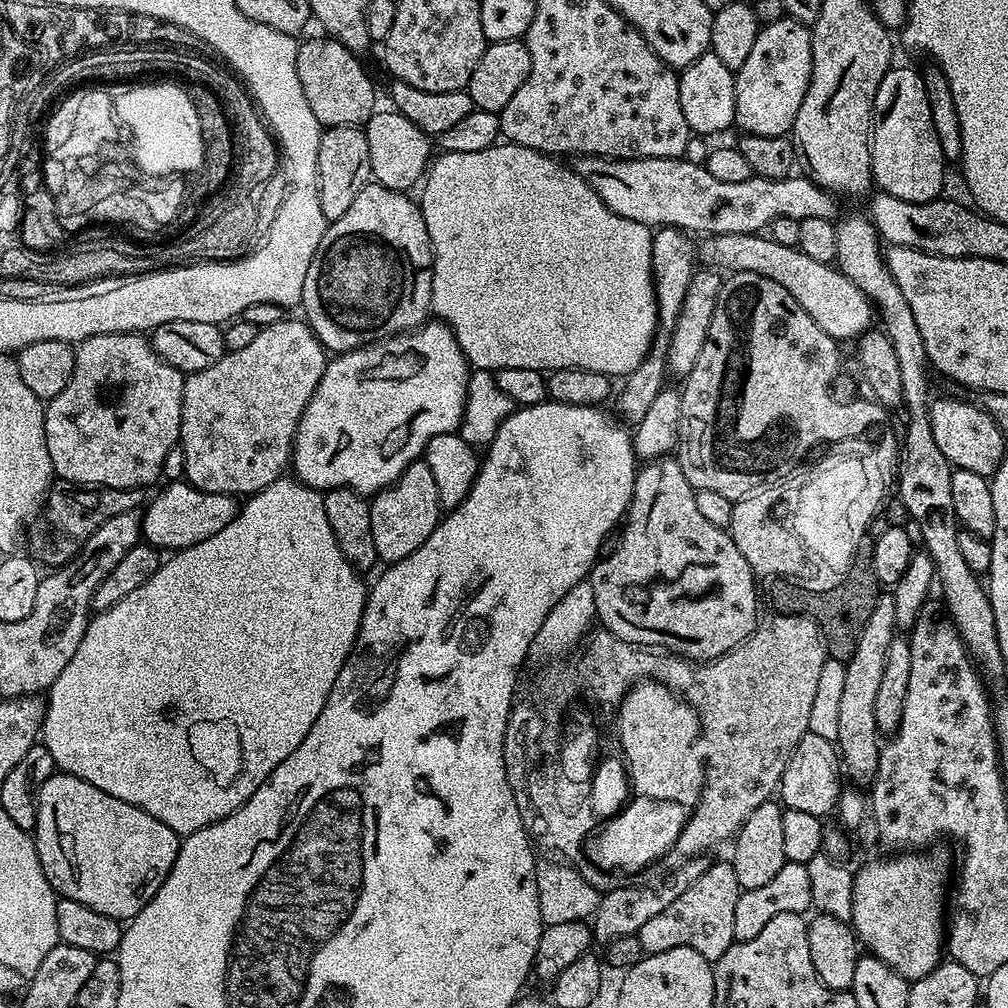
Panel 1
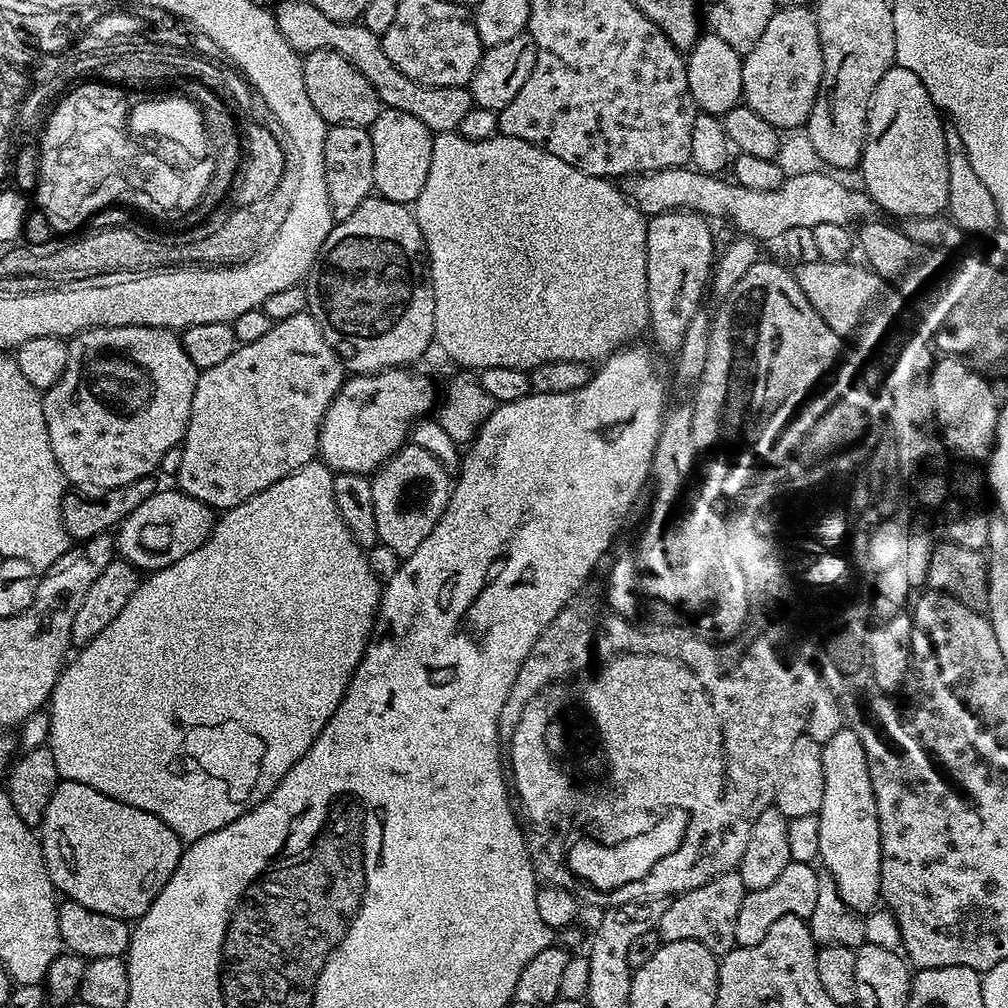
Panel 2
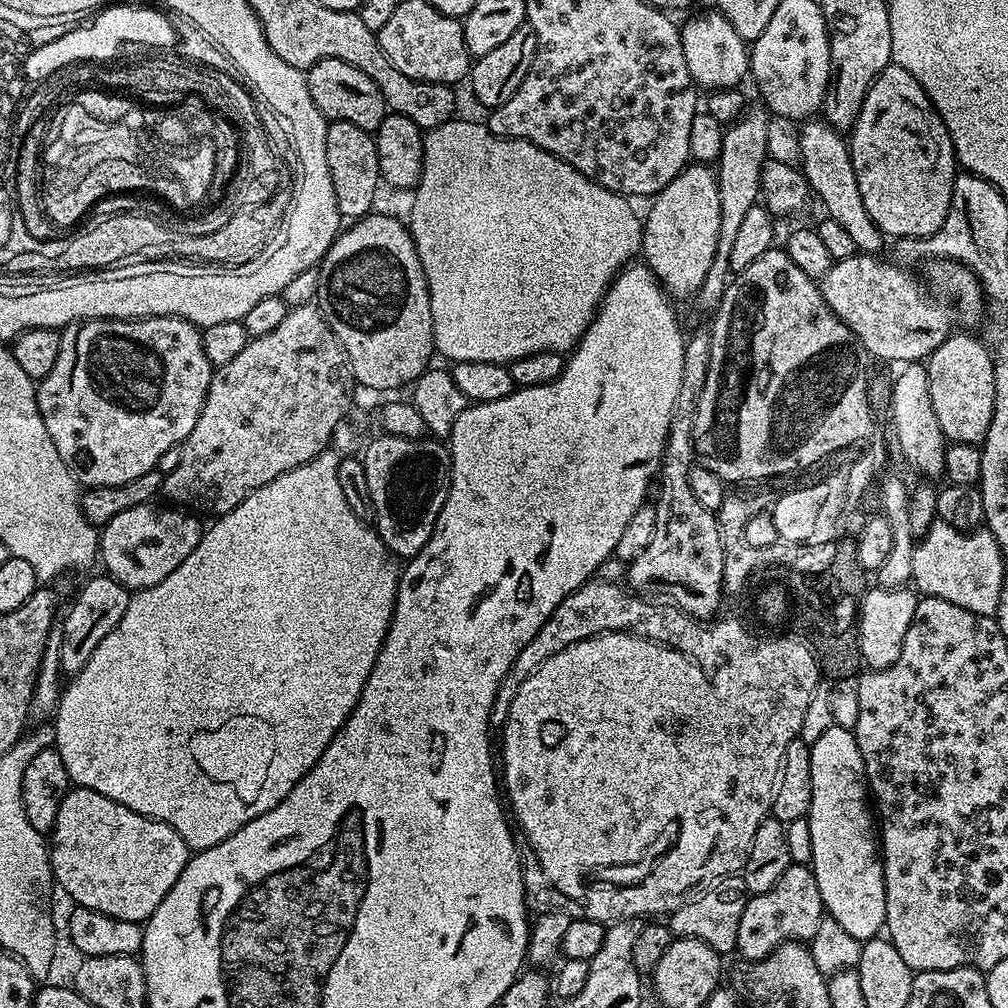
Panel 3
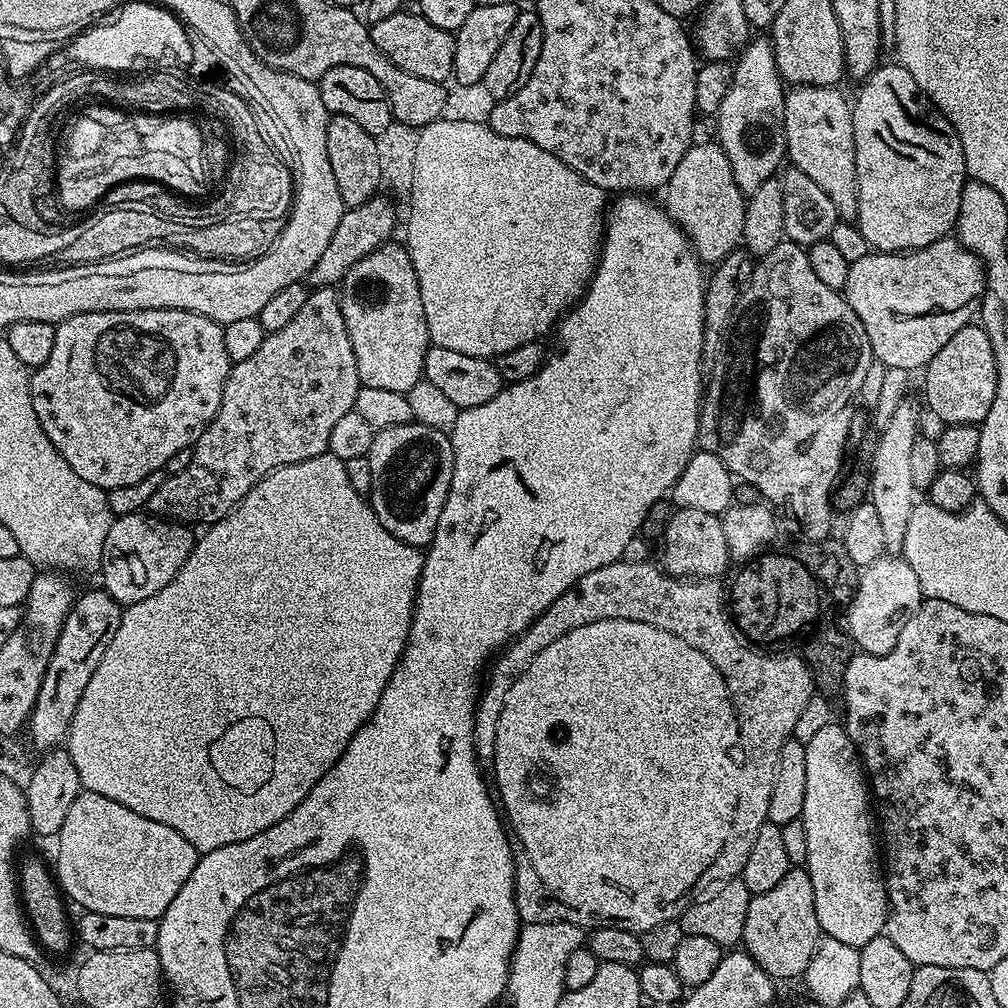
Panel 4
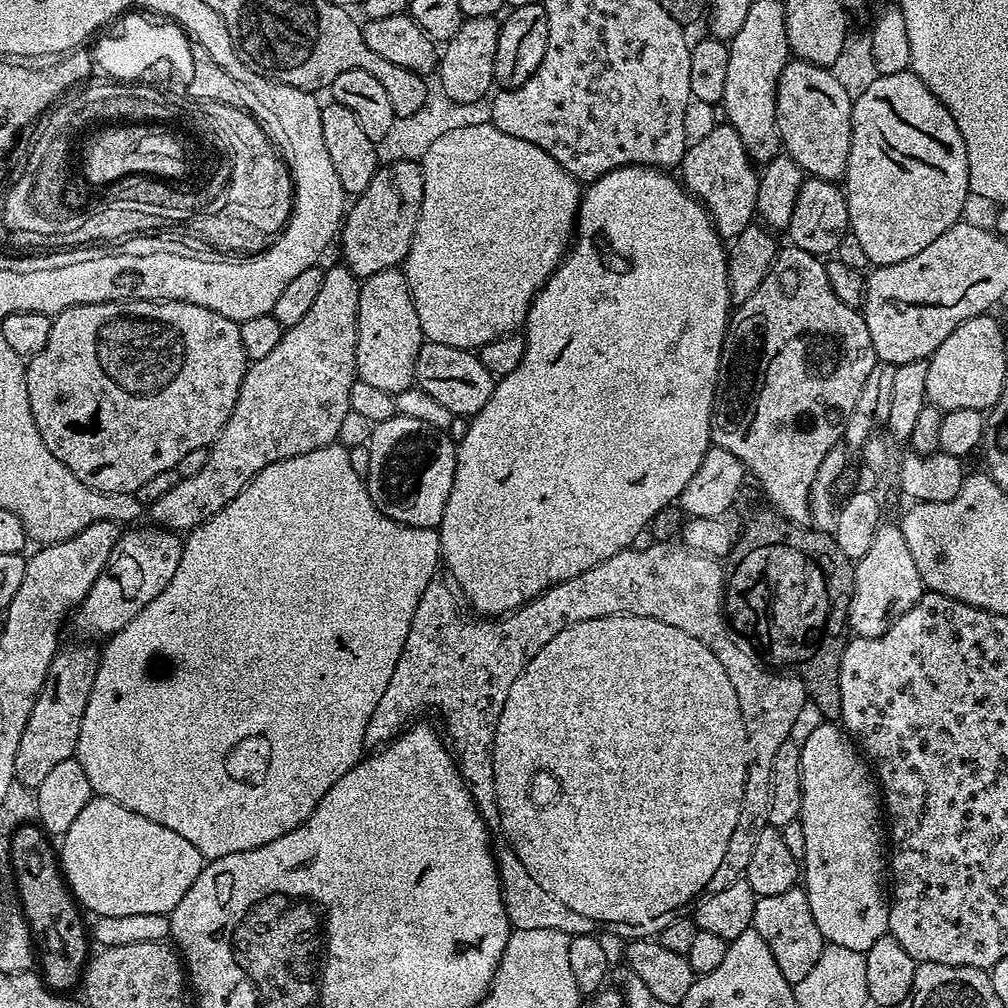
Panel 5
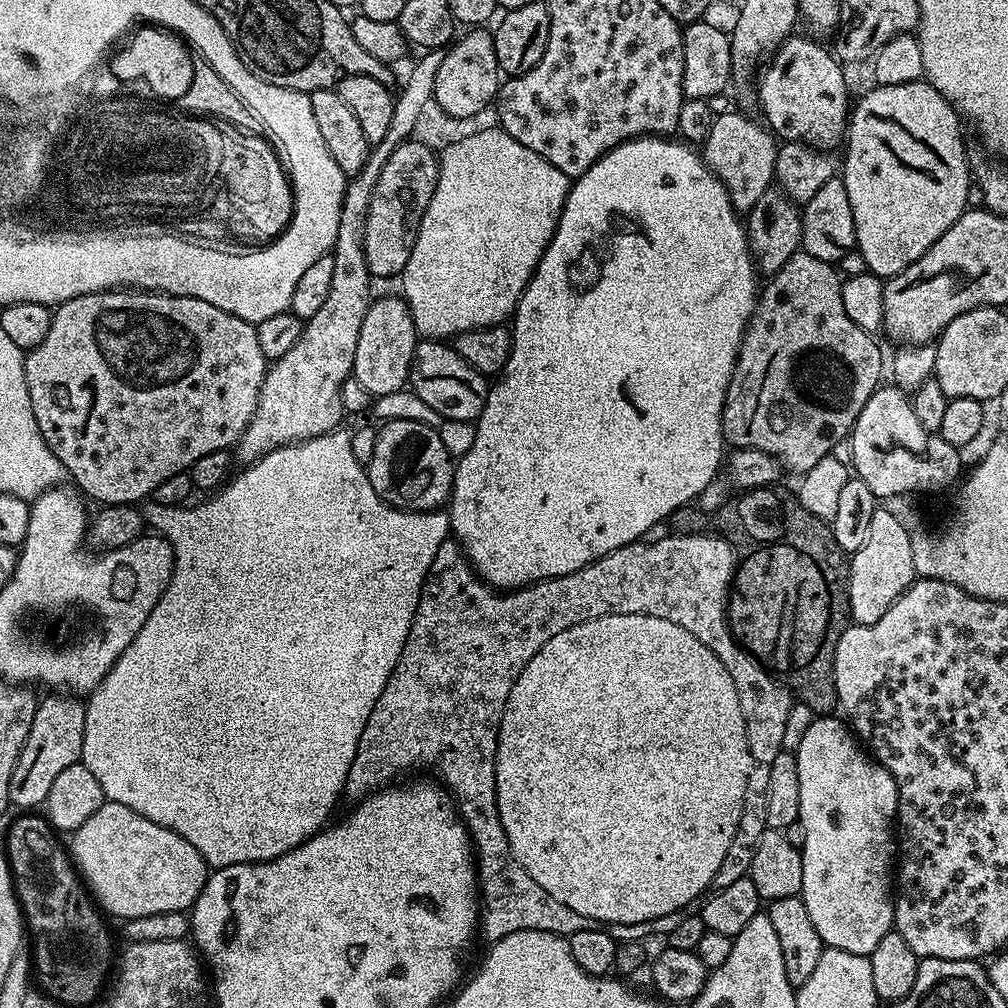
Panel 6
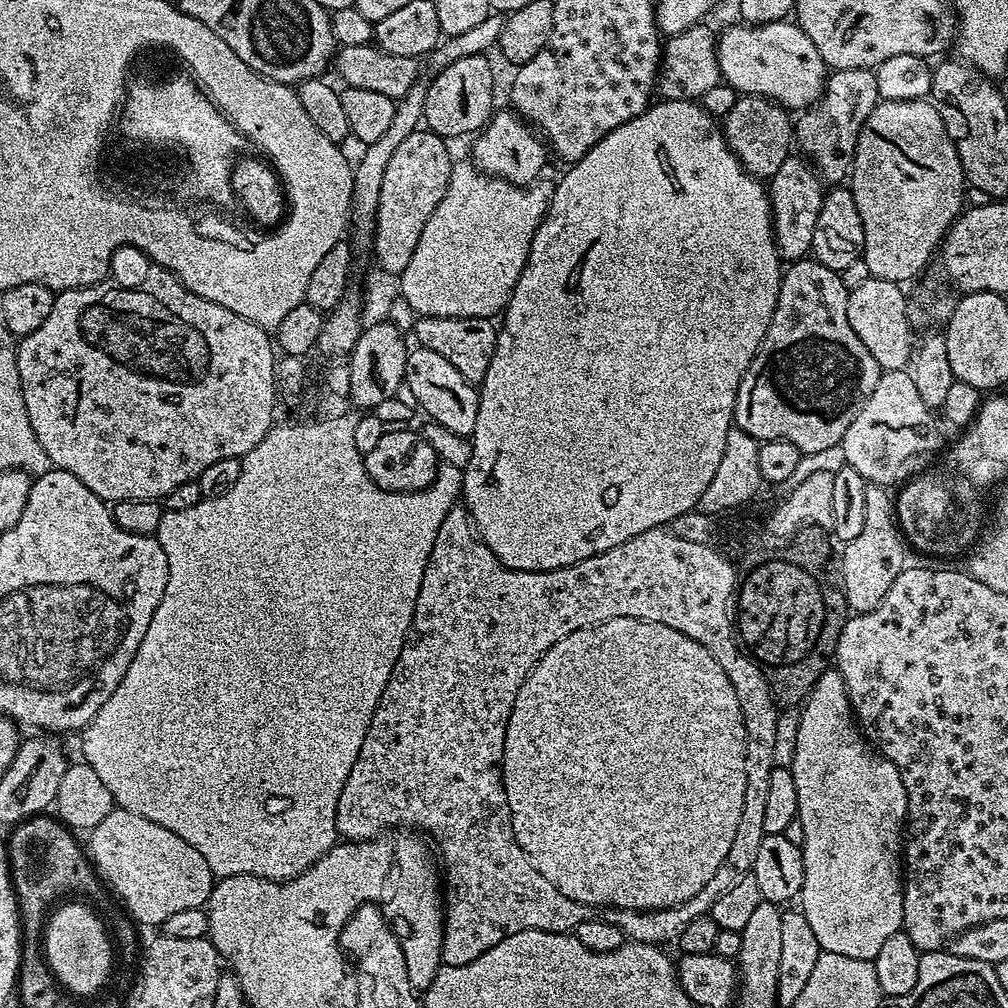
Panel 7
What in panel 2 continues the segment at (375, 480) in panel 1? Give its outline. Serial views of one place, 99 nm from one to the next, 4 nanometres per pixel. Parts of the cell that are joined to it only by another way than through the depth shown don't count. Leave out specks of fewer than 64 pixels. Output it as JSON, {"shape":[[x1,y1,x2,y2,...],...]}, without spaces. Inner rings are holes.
{"shape":[[407,367,402,368,388,368,385,372,370,372,367,374,352,374,345,379,344,384,338,390,338,394,330,402,330,406,326,410,324,420,320,423,320,447,318,449,319,459,331,468,333,473,339,474,341,472,358,472,361,474,375,473,376,469,382,467,386,461,393,456,399,448,403,448,410,436,410,429,413,424,425,419,433,411,434,405,437,403,438,394,436,396,436,388,432,385,432,380,428,376,423,376,420,372,412,372,416,370,409,370]]}

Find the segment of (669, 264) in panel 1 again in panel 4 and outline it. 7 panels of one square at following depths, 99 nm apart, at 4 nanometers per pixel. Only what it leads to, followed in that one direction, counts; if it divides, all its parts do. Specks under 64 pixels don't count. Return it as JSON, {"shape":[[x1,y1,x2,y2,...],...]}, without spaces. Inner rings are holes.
{"shape":[[693,143,686,154,682,154,682,162,678,162,674,174,670,174,662,189,664,211,687,234,697,258,704,266,719,264,726,254,741,247,746,203,744,192,738,190,738,182,734,182,730,158,726,158,719,143,711,143]]}

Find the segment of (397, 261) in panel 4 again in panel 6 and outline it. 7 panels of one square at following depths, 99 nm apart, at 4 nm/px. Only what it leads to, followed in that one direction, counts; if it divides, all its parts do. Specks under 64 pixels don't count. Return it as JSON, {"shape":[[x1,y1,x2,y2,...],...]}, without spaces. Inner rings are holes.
{"shape":[[399,295,384,296,381,300,380,297,373,299,366,310,366,318,362,318,362,334,358,334,358,346,354,354,352,376,358,382,362,382,362,386,366,386,366,390,374,398,403,389,410,380,412,355,417,343,418,333,412,321,408,303]]}

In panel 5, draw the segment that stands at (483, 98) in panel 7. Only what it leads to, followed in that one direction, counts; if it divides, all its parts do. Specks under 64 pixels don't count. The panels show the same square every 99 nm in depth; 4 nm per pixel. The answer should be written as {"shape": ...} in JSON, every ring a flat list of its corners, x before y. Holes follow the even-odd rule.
{"shape":[[497,17,467,18,458,34,454,34,454,38,443,45,438,56,438,71,443,89,450,98,454,98,456,102,468,103,483,99,493,91,494,54,498,54,499,33,500,20]]}

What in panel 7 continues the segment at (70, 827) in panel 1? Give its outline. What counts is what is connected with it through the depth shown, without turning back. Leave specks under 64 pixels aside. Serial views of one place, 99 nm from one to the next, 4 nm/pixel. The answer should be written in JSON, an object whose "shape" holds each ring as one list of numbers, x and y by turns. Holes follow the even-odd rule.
{"shape":[[113,807,110,814,106,814,106,818,102,818,102,822,98,822,98,826,94,826,87,833,88,844,86,840,86,851,91,859,92,867,96,869,99,879,105,885,108,884,116,891,116,896,125,904,127,915,131,916,137,925,156,924,163,926,166,918,170,918,170,914,178,914,178,910,190,910,191,908,204,908,208,903,214,877,210,866,206,866,206,858,202,858,202,854,198,854,198,850,194,850,194,846,190,846,190,842,182,842,182,838,178,838,178,834,173,834,172,831,166,830,166,826,158,826,158,822,150,822,150,818,142,818,142,814,130,814,130,810,125,808]]}

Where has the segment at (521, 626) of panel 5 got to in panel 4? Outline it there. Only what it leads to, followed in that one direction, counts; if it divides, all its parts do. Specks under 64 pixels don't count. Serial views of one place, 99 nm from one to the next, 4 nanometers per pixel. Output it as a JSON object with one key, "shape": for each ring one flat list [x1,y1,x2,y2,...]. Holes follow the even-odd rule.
{"shape":[[619,559,610,566,590,570,586,578,578,578,578,582,574,582,566,594,558,597,521,636,516,637,491,661,486,683,476,705,476,755,481,761,490,762,494,758,498,714,502,714,506,690,510,690,512,683,527,670,530,662,534,662,534,658,538,658,538,654,542,654,550,642,558,642,562,634,570,634,570,630,578,626,602,622,606,618,626,618,630,622,651,618,652,624,676,624,678,612,696,616,700,622,708,624,714,614,721,610,720,604,716,603,713,584,687,584,683,578,665,572,659,563,652,563,648,560,626,562]]}

